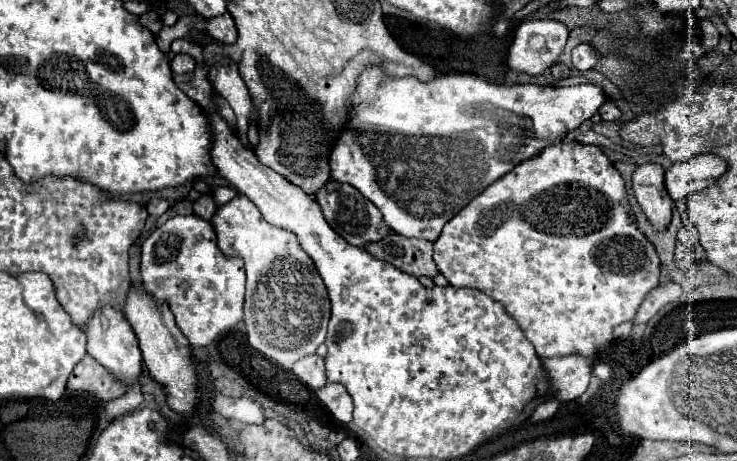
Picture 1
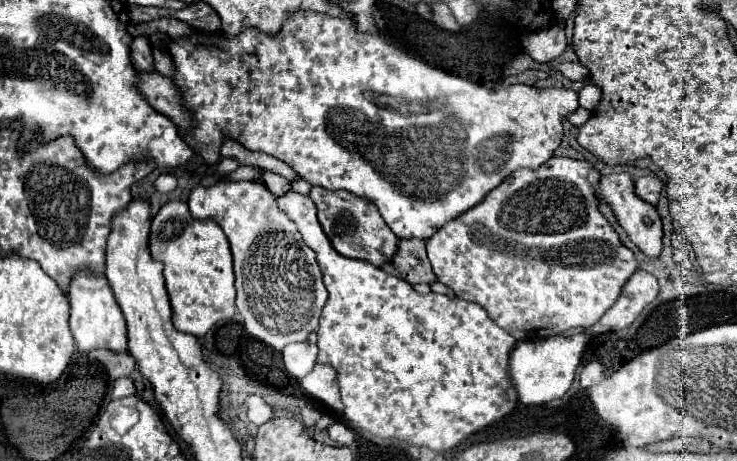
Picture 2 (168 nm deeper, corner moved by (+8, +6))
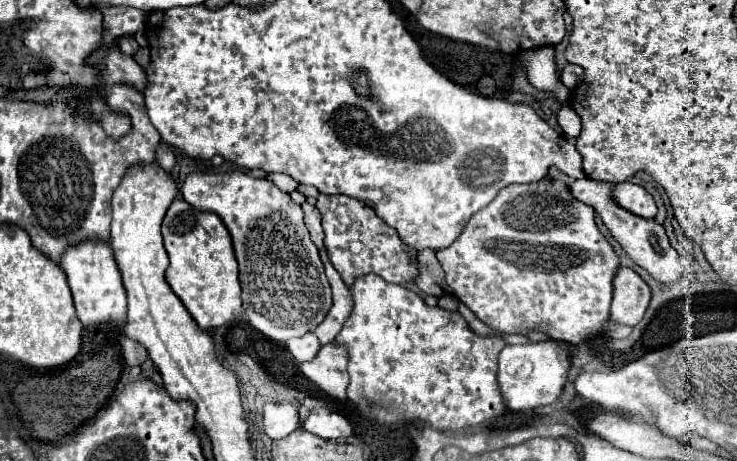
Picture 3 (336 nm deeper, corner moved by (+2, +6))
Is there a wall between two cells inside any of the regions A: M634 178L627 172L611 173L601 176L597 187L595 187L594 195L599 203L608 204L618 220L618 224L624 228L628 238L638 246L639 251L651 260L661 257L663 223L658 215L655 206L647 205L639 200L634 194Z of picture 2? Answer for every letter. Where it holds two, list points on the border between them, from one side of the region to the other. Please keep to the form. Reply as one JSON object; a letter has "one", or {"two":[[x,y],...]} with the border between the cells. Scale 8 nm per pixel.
{"A":"one"}

